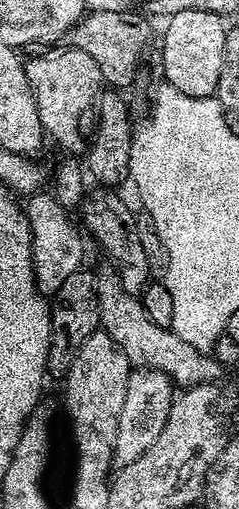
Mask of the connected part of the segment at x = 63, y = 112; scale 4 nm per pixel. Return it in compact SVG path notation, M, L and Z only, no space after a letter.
M49 47L46 53L41 53L38 57L33 57L30 61L24 62L27 83L33 92L35 107L39 111L39 123L46 134L49 133L65 148L64 152L69 155L81 155L86 152L86 138L81 138L81 120L85 117L85 112L92 110L96 106L103 92L103 78L99 71L99 63L79 47L73 49L57 49L61 47Z

